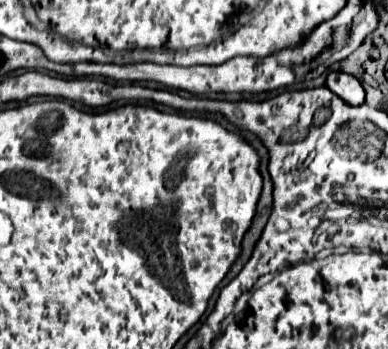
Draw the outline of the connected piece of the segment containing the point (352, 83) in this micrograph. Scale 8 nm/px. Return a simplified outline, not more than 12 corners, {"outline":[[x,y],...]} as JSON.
{"outline":[[331,72],[325,86],[349,106],[361,106],[365,92],[355,76]]}

